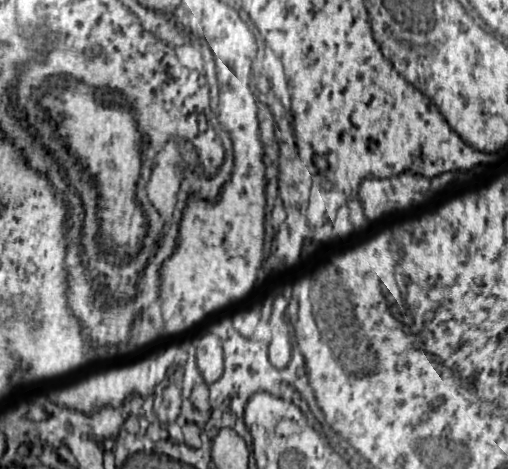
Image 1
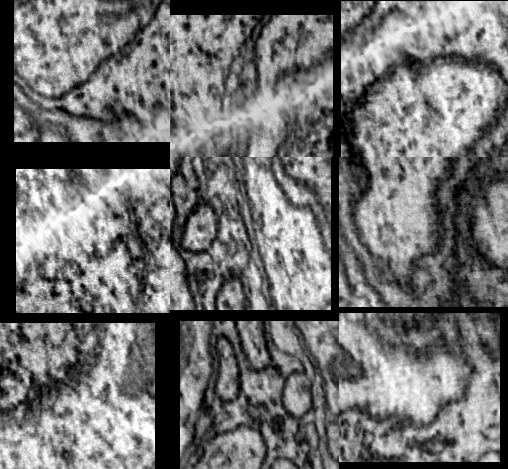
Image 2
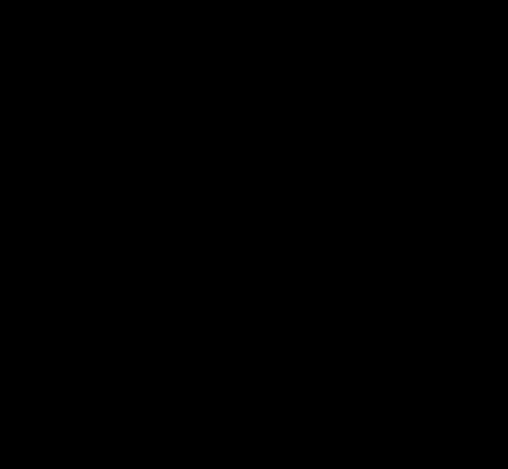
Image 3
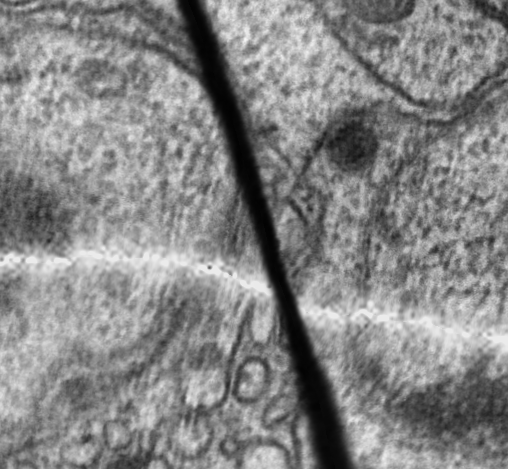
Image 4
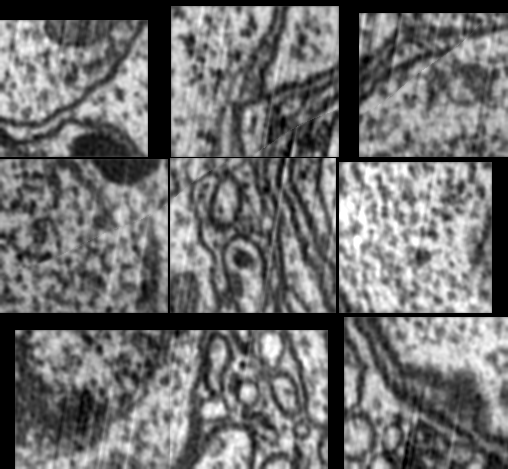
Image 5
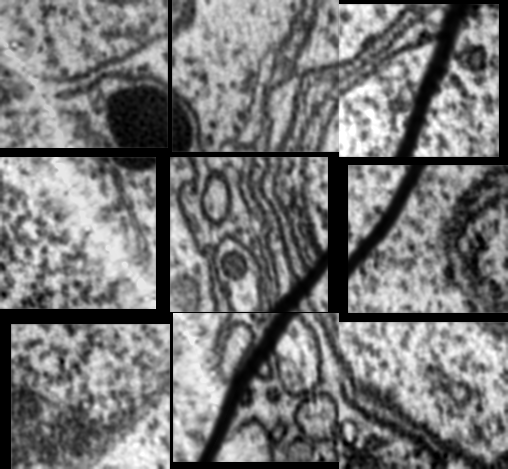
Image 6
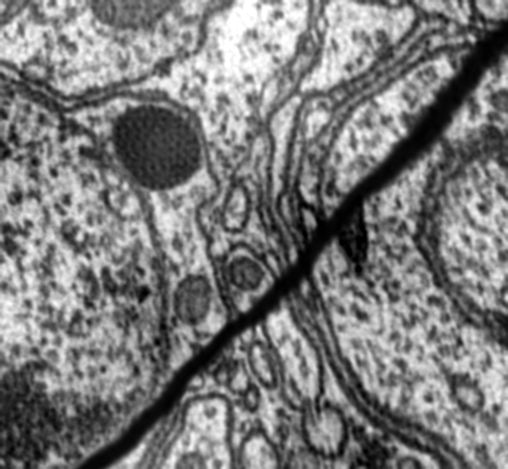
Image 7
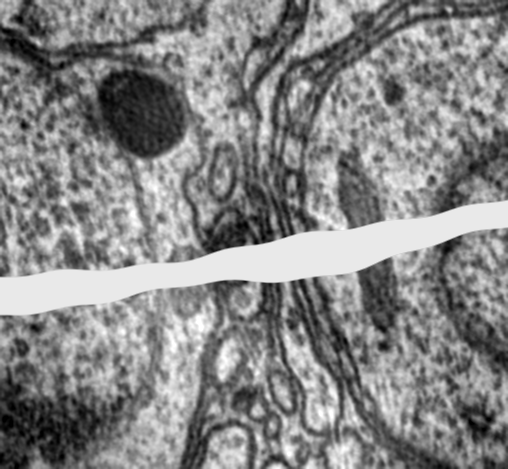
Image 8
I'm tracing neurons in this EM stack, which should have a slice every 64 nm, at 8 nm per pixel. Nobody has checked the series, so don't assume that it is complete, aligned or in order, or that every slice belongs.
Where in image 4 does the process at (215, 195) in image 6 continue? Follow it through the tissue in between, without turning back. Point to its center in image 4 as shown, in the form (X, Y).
(285, 223)

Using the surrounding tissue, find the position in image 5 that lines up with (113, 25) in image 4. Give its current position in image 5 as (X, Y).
(420, 51)

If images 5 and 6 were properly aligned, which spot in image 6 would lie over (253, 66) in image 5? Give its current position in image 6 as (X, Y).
(281, 44)

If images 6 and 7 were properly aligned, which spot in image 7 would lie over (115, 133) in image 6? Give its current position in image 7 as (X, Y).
(122, 155)

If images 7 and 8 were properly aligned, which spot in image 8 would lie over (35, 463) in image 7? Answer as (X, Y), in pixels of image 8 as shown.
(21, 468)

